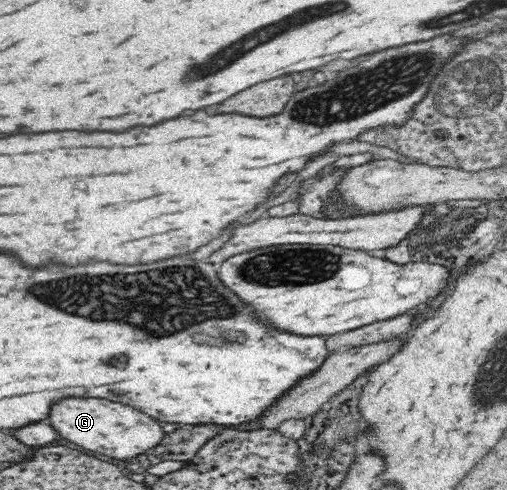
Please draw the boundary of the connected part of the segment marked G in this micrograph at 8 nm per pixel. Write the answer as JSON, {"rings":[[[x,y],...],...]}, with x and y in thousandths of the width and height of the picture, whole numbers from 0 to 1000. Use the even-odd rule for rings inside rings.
{"rings":[[[124,810],[97,831],[97,867],[118,894],[142,900],[178,922],[203,924],[247,939],[262,929],[300,916],[323,890],[318,861],[243,822],[183,810]]]}

